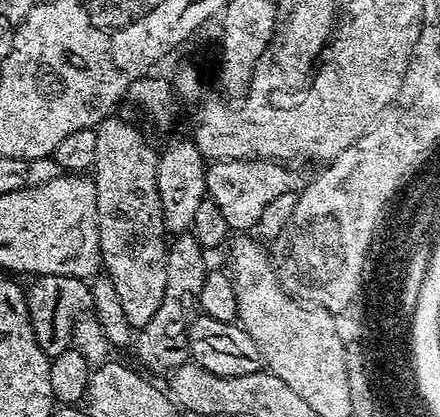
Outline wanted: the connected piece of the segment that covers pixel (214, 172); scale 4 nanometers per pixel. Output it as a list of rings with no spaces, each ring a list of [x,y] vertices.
[[[257,158],[255,160],[218,160],[206,171],[207,195],[216,201],[222,215],[226,218],[229,229],[256,228],[258,218],[262,218],[262,210],[266,205],[278,198],[278,194],[296,192],[304,187],[305,177],[291,172],[291,167],[271,158]]]

